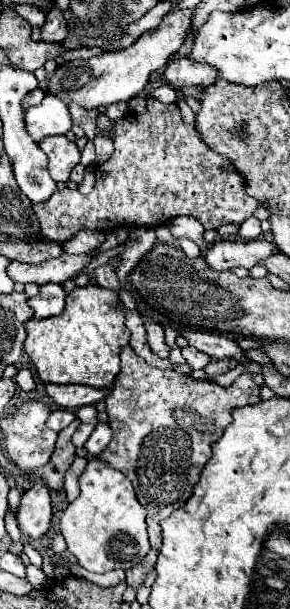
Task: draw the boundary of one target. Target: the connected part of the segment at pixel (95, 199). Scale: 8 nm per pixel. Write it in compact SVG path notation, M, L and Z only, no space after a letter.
M148 99L148 111L144 115L128 113L122 119L114 121L112 131L114 153L112 157L96 167L96 185L90 195L80 195L78 191L56 191L46 203L34 205L34 211L40 219L42 235L50 241L62 243L72 239L82 229L112 229L126 225L148 225L160 227L170 219L180 215L196 217L204 229L218 229L226 223L242 223L246 217L254 213L258 207L254 199L250 199L242 187L242 177L222 159L222 155L212 155L212 151L198 139L196 127L186 127L180 117L180 109L176 103L164 105L156 99Z

